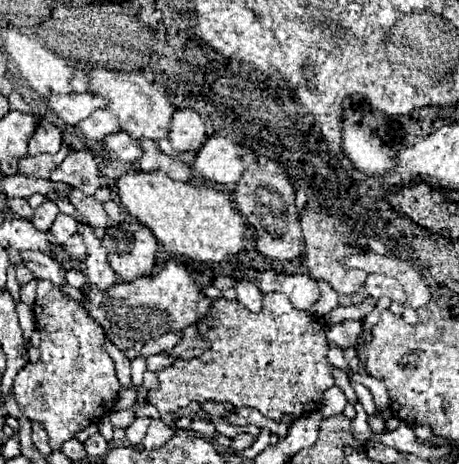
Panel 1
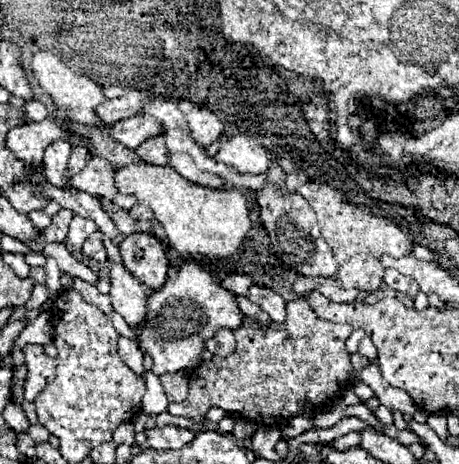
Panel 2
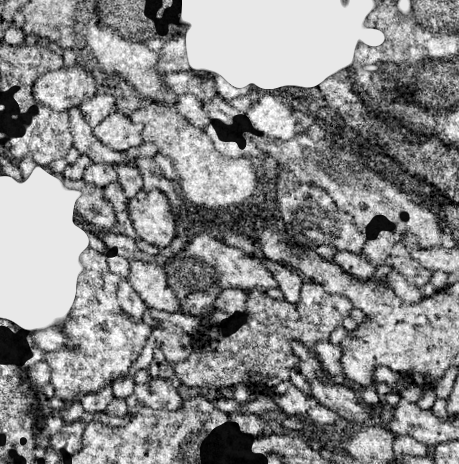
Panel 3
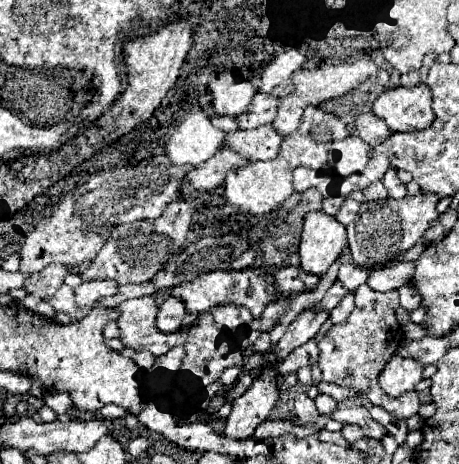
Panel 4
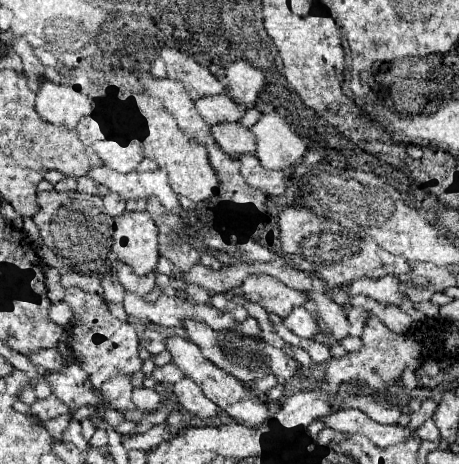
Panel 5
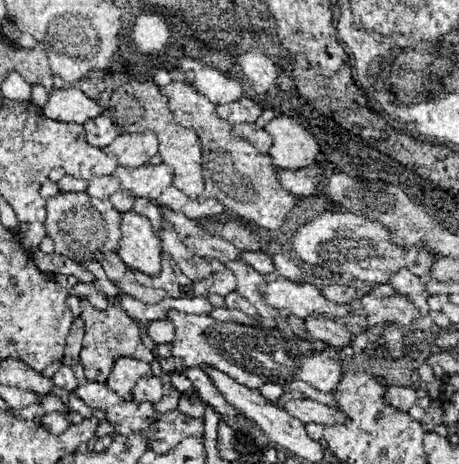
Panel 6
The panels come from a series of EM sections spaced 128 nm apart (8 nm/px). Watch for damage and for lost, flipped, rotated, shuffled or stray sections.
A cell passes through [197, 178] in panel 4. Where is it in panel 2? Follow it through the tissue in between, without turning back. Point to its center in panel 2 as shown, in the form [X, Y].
[185, 164]

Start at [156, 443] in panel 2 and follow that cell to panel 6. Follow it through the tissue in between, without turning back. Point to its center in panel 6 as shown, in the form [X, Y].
[149, 388]

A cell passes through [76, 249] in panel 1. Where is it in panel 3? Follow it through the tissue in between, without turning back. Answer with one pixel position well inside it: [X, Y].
[114, 195]

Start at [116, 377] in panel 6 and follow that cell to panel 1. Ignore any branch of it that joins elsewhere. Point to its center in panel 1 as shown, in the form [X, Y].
[76, 451]

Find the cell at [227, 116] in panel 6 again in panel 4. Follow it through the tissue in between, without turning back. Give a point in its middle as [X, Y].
[263, 111]

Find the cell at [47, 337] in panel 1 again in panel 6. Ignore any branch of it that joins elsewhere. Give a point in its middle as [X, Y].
[110, 334]

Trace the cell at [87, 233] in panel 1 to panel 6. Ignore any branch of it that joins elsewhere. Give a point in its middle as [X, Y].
[287, 432]

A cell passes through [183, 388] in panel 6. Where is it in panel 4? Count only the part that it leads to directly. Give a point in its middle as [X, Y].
[248, 411]

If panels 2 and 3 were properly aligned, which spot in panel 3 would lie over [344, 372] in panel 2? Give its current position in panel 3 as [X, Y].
[345, 346]

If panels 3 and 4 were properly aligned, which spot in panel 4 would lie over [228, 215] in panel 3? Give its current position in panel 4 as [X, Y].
[244, 238]

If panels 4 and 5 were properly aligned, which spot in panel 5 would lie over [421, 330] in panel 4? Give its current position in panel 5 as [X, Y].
[37, 330]

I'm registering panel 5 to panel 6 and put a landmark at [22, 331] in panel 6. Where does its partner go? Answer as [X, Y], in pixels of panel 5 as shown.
[16, 328]

